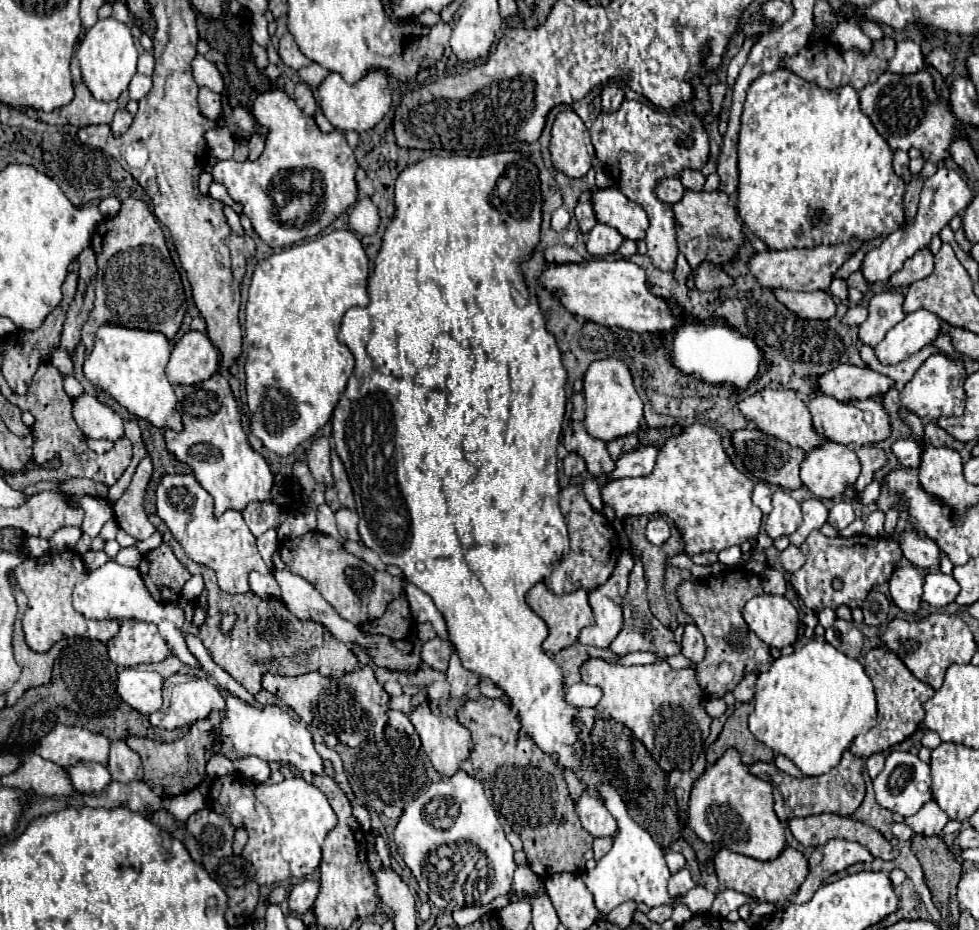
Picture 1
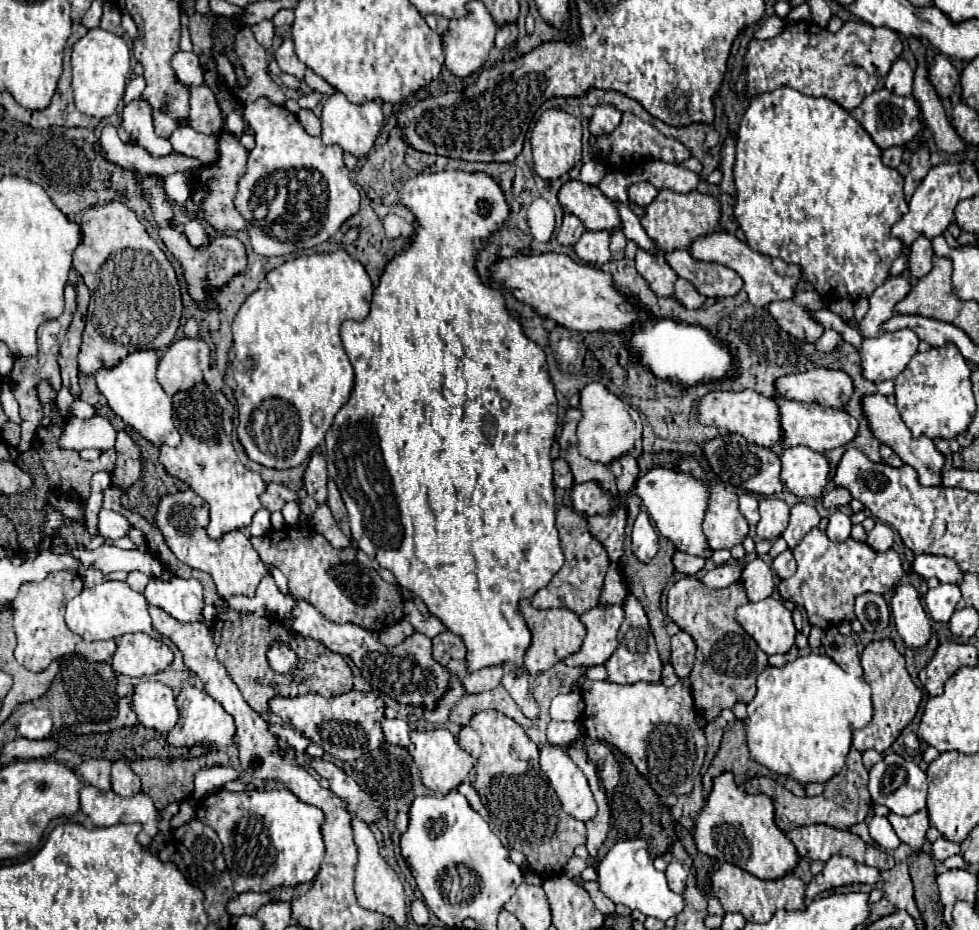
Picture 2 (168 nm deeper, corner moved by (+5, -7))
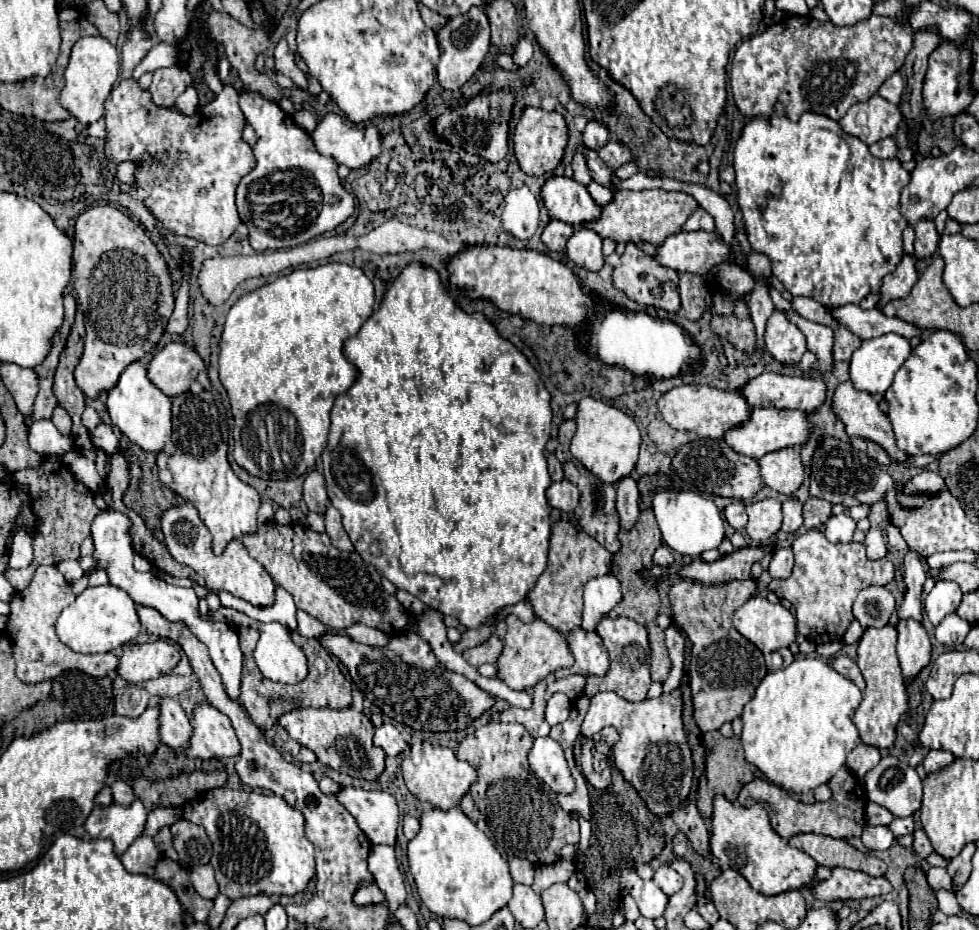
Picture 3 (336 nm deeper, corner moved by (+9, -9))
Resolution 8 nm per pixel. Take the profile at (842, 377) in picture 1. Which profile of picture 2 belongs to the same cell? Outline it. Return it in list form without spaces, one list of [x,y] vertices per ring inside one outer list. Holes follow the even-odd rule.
[[[812,369],[776,379],[776,391],[782,399],[842,409],[852,397],[854,387],[852,379],[844,371]]]

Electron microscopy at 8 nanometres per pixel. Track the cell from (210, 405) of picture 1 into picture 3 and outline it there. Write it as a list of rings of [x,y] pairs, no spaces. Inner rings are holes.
[[[210,391],[200,395],[182,393],[172,399],[172,441],[176,453],[167,456],[160,452],[157,456],[159,480],[174,493],[192,501],[200,511],[200,519],[212,533],[214,553],[220,555],[224,547],[246,533],[256,531],[256,511],[260,507],[260,495],[254,487],[240,481],[228,463],[228,445],[220,433],[220,413],[222,403],[214,399]]]

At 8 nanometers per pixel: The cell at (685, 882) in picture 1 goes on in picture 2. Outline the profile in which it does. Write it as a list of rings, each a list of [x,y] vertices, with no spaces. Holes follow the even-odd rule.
[[[672,861],[666,869],[666,879],[668,879],[668,887],[676,893],[682,893],[686,889],[686,871],[678,861]]]

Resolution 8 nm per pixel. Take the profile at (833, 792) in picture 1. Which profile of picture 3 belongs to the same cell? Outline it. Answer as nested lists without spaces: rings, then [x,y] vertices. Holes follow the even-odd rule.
[[[844,765],[828,781],[828,787],[832,789],[832,797],[828,801],[806,805],[806,803],[800,803],[800,801],[792,799],[784,789],[780,789],[780,787],[764,781],[764,779],[754,779],[752,783],[748,783],[748,785],[742,787],[742,791],[738,795],[738,803],[744,805],[744,807],[750,807],[752,799],[754,799],[754,801],[770,805],[770,809],[774,809],[774,811],[768,811],[770,823],[772,823],[774,831],[782,839],[790,839],[792,835],[798,835],[798,833],[820,833],[820,835],[830,835],[830,837],[836,837],[836,839],[860,837],[862,829],[866,825],[866,815],[864,815],[866,795],[864,795],[862,783]]]

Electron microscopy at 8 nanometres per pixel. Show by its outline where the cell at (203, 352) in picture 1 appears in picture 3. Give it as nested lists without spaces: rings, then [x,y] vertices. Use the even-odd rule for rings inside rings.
[[[168,343],[164,349],[160,349],[154,357],[152,357],[152,361],[148,363],[148,379],[164,393],[164,395],[168,395],[168,397],[176,397],[176,395],[182,395],[182,393],[186,393],[188,389],[190,389],[190,385],[192,385],[192,381],[198,377],[198,373],[200,371],[204,371],[204,361],[200,359],[200,355],[192,349],[192,347],[188,347],[188,345],[184,345],[184,343]]]

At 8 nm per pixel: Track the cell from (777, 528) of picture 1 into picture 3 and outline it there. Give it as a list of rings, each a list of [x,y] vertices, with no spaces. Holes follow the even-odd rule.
[[[762,499],[756,503],[746,505],[748,513],[748,525],[746,533],[756,543],[770,541],[772,535],[780,531],[782,525],[782,503],[778,499]]]

